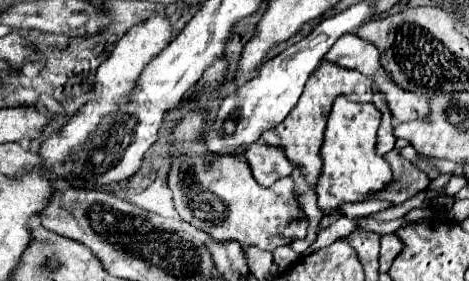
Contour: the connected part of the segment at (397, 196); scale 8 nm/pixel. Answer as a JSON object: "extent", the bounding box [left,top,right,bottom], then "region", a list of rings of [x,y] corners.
{"extent":[371,150,429,204],"region":[[[397,150],[387,152],[385,160],[391,164],[391,172],[393,172],[395,180],[391,180],[391,184],[387,184],[387,188],[374,194],[371,200],[386,200],[393,204],[401,204],[407,198],[411,198],[417,192],[427,188],[429,176],[425,172],[417,170],[409,160],[401,158]]]}

